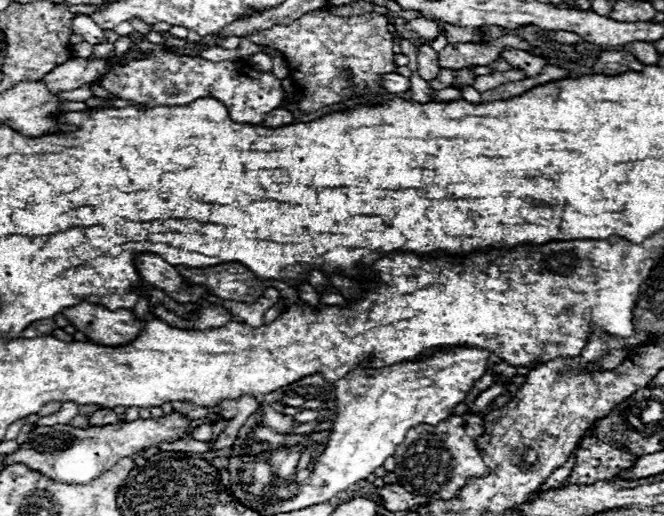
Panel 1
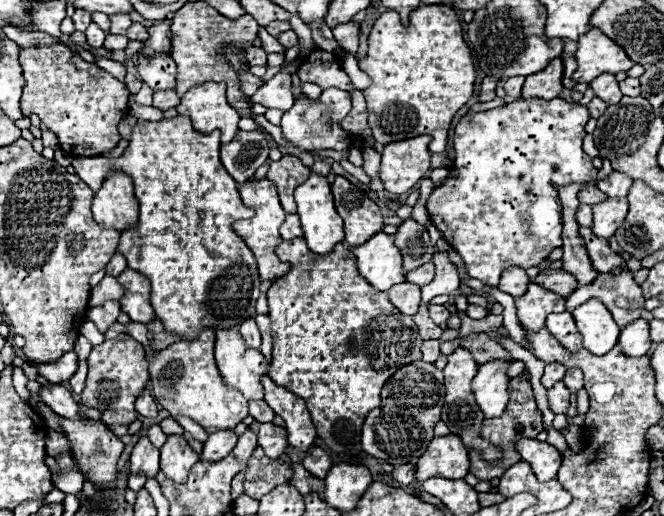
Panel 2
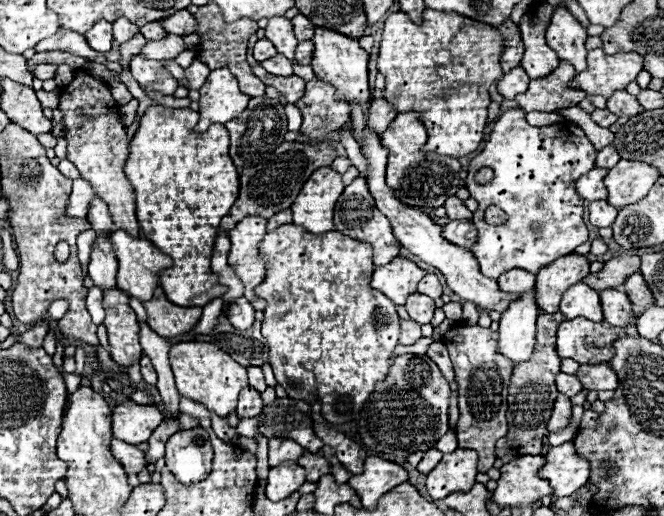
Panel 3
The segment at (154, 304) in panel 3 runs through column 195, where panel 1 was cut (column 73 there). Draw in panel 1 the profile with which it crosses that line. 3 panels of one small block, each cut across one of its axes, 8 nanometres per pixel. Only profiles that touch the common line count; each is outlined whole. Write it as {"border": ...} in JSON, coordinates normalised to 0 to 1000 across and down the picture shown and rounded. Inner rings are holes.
{"border":[[[120,589],[93,605],[102,624],[127,643],[139,663],[157,671],[178,671],[196,663],[217,636],[217,624],[202,620],[196,601],[157,601],[157,593]]]}

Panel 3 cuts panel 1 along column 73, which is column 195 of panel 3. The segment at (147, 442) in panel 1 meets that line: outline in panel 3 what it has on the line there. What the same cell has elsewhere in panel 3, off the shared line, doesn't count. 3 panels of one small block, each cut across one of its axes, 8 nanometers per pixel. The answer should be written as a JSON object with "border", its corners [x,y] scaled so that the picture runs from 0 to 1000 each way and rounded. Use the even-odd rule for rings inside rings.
{"border":[[[301,826],[271,833],[250,857],[250,903],[274,938],[310,930],[319,907],[319,864],[313,837]]]}

